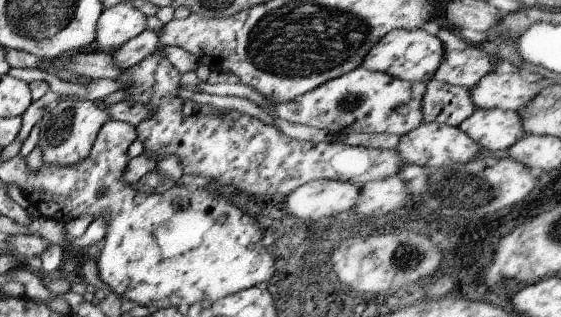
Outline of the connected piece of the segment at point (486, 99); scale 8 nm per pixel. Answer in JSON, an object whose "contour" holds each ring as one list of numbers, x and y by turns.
{"contour":[[490,72,472,86,470,100,476,110,500,108,500,112,518,112,518,108,526,106,542,90,542,84,536,84,534,80,536,78,528,78,524,72]]}

